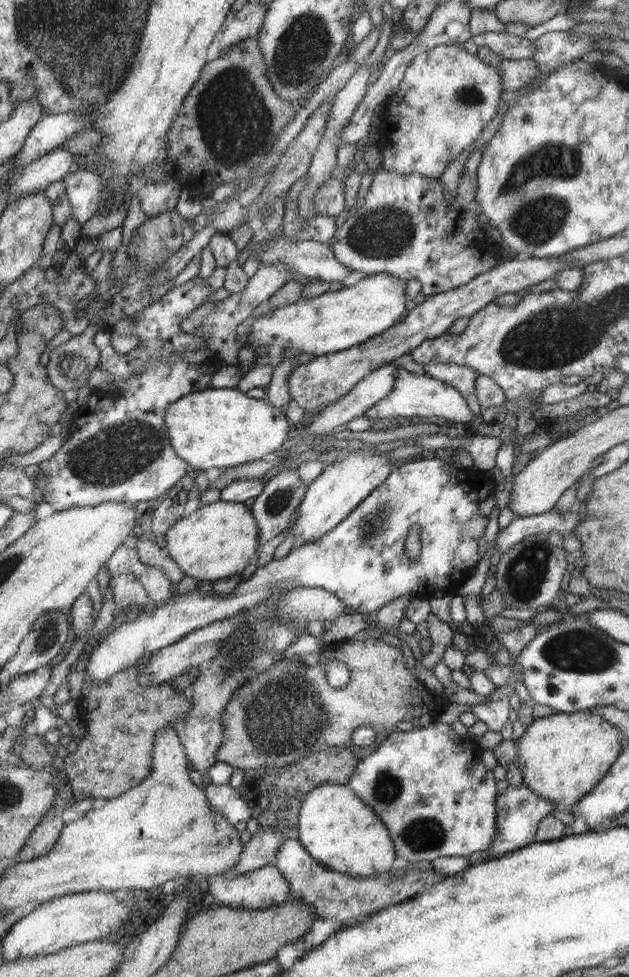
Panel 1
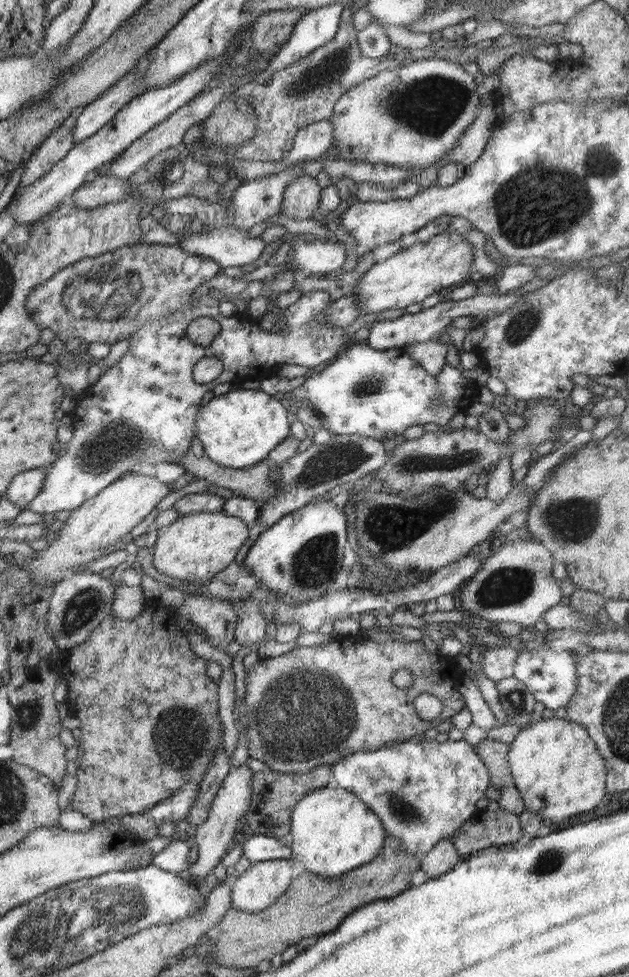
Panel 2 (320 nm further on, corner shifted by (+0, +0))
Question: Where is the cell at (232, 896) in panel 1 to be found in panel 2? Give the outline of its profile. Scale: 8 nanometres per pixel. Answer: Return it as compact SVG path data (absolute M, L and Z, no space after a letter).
M278 859L251 863L246 871L233 879L233 907L250 913L266 910L286 893L292 880L293 860Z

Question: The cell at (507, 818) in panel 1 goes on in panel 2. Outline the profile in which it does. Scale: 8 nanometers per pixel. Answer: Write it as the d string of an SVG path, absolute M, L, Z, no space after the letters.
M497 809L478 810L451 837L453 845L465 859L486 847L516 843L523 835L519 815Z

